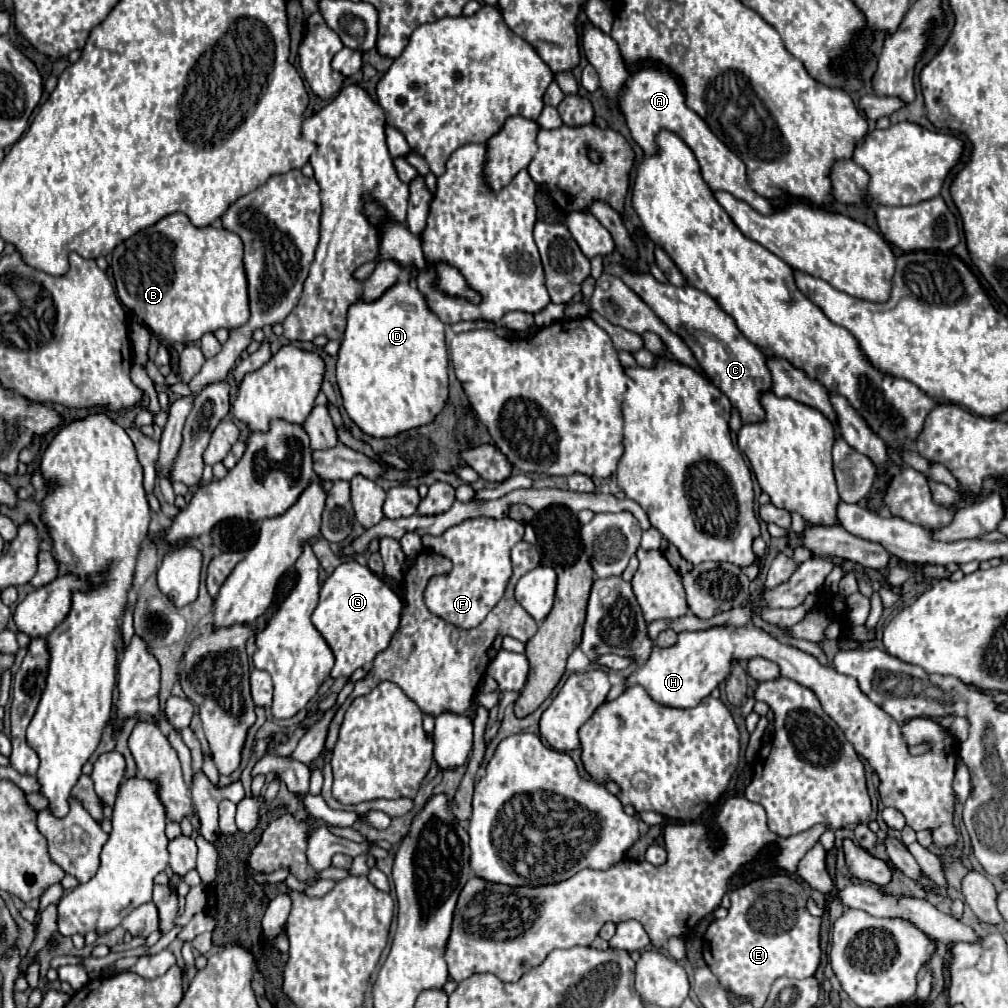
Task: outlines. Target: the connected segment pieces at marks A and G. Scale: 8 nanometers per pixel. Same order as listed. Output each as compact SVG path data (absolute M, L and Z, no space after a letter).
M643 67L637 69L629 79L625 89L621 91L621 99L619 99L619 107L625 115L625 121L631 129L633 139L637 141L637 145L645 151L645 155L655 155L659 151L657 147L657 133L661 129L673 131L675 135L679 135L695 153L699 165L703 167L703 179L705 183L711 187L711 191L727 191L733 197L749 203L755 211L763 213L763 215L771 215L775 211L775 207L771 205L771 201L767 201L765 197L757 195L749 183L747 183L747 169L745 163L733 153L729 151L715 135L713 131L705 125L705 121L691 111L685 105L685 95L681 91L681 85L677 81L675 75L669 75L669 71L665 69L655 69L655 67Z
M357 561L341 563L323 583L319 605L313 611L313 625L323 635L335 655L331 677L349 677L355 669L367 667L377 653L385 651L399 627L401 599L369 567Z

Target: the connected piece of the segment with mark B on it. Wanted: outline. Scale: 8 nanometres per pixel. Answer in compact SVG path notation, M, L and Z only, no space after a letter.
M171 213L117 245L111 253L111 271L121 303L165 343L193 343L207 331L213 333L219 327L241 327L249 319L243 241L223 227L195 227L185 213Z

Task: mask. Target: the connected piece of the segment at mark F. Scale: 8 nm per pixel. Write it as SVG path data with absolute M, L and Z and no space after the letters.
M489 517L467 519L443 535L423 535L423 545L451 559L453 569L445 575L435 575L429 579L425 589L425 603L431 613L445 619L451 625L461 629L477 627L483 617L499 603L503 597L505 585L511 577L511 559L509 551L515 543L523 539L523 523L509 517L495 521Z

